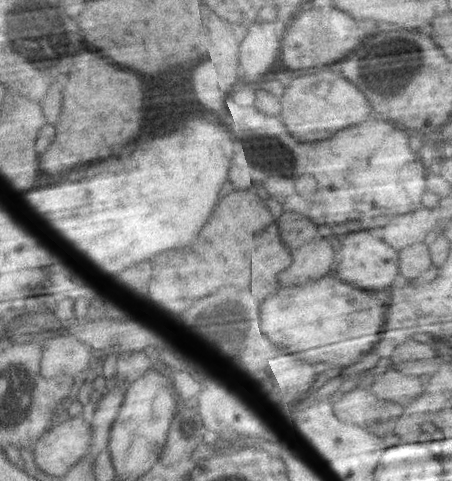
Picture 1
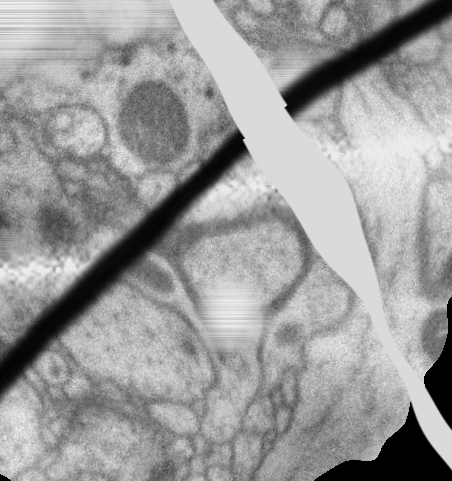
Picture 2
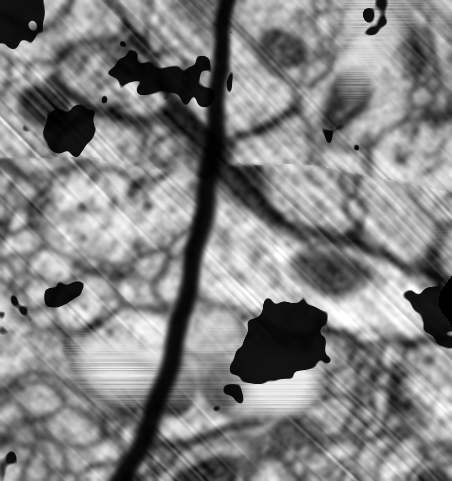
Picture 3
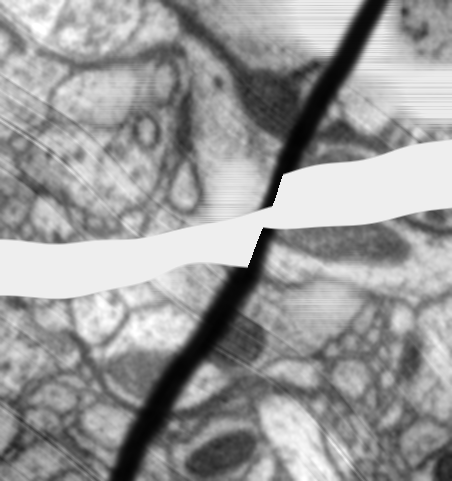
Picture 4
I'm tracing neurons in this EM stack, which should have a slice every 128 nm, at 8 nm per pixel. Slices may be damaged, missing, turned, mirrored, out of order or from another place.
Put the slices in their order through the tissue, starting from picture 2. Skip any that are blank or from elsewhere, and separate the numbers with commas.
2, 1, 3, 4

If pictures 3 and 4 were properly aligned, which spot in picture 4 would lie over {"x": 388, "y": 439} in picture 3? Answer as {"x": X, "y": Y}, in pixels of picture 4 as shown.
{"x": 399, "y": 423}

